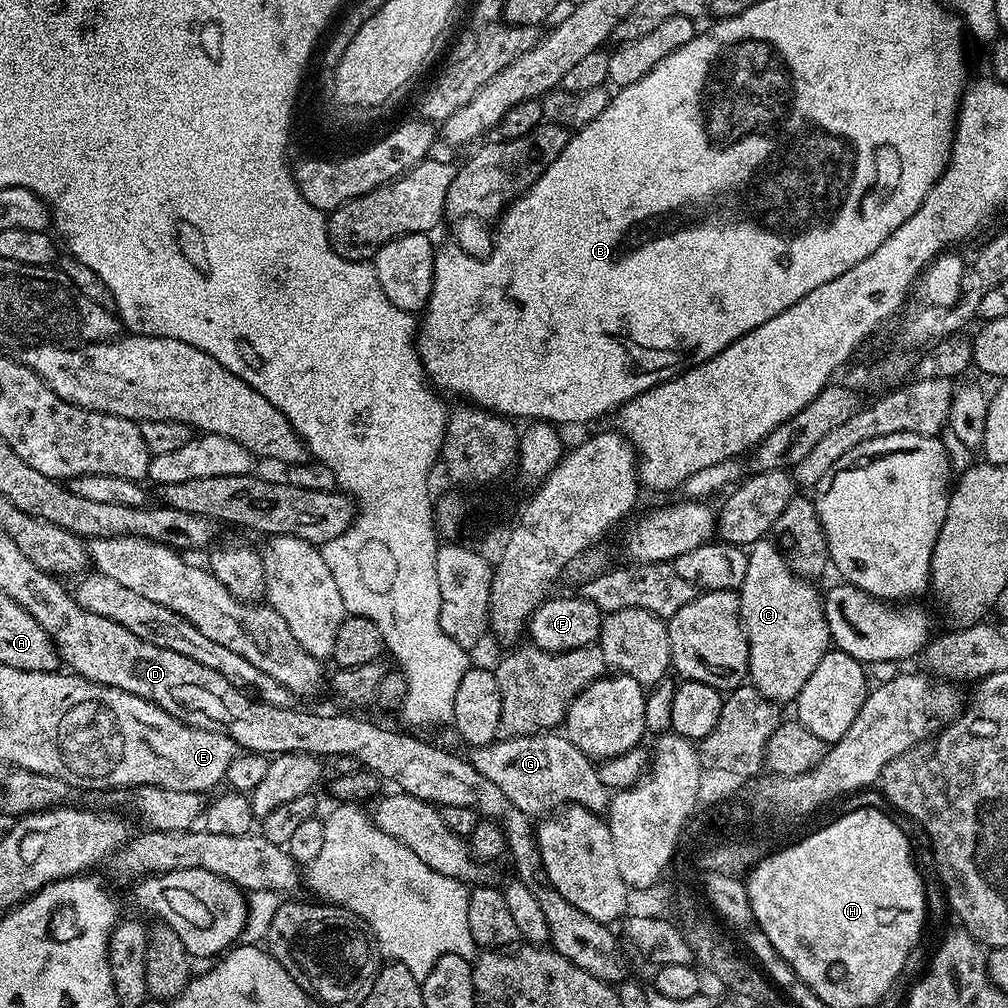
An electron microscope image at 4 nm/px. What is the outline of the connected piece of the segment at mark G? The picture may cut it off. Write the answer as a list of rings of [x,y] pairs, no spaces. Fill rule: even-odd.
[[[550,731],[539,732],[537,736],[500,738],[471,749],[470,759],[474,767],[486,774],[512,805],[529,818],[543,817],[561,806],[589,808],[597,814],[607,809],[610,790],[602,782],[597,765],[582,754],[567,735]]]

